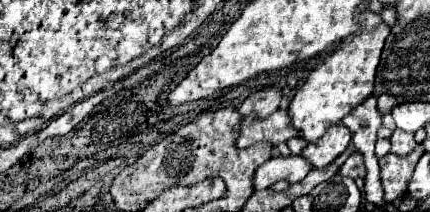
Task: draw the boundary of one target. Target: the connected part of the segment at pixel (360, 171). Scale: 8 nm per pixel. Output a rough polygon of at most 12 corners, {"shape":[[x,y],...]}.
{"shape":[[355,152],[339,170],[343,176],[365,178],[363,156]]}

